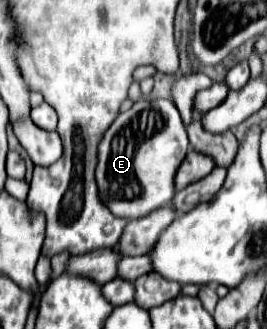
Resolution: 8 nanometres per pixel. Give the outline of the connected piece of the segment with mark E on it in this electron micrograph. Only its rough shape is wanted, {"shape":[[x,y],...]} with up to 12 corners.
{"shape":[[139,99],[99,143],[97,189],[139,219],[169,205],[189,151],[169,99]]}

